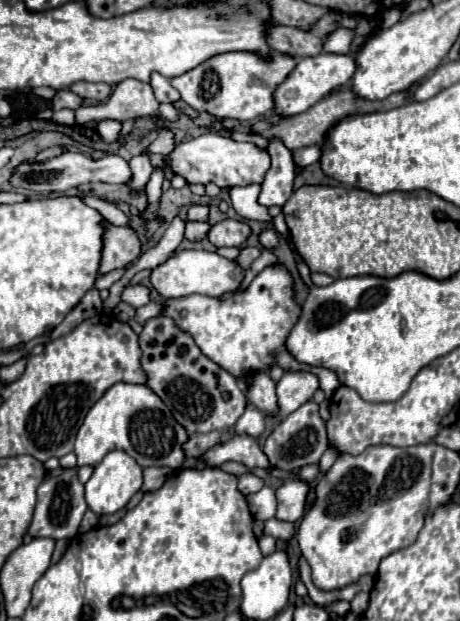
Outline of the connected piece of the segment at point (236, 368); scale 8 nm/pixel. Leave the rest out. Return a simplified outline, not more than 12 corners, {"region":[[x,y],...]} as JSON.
{"region":[[283,263],[235,295],[163,301],[163,315],[245,391],[255,369],[335,371],[285,347],[299,313]]}

